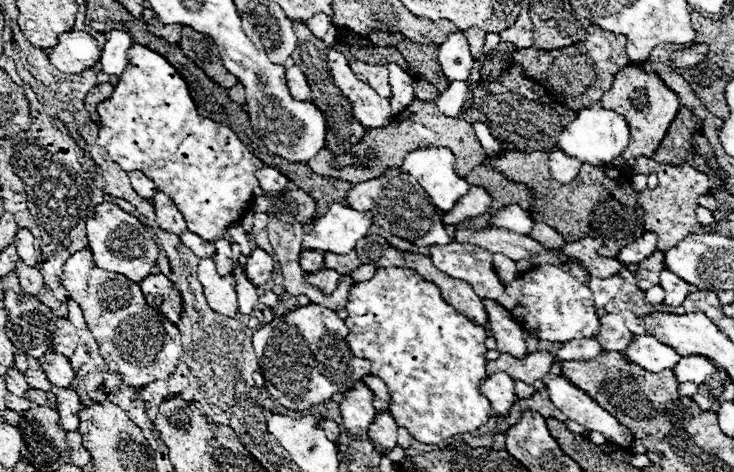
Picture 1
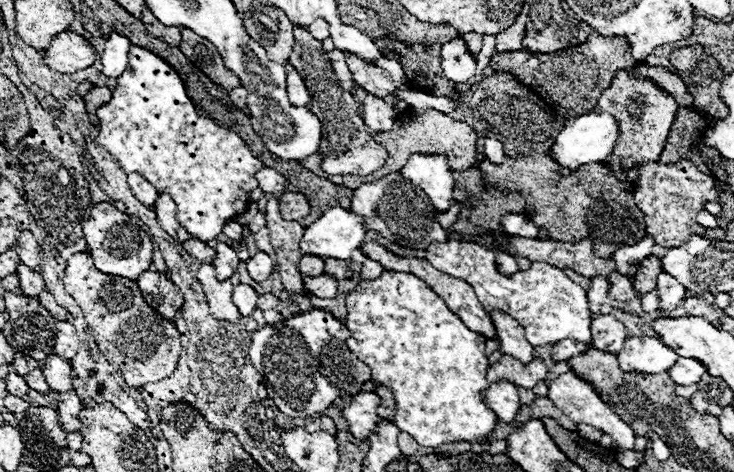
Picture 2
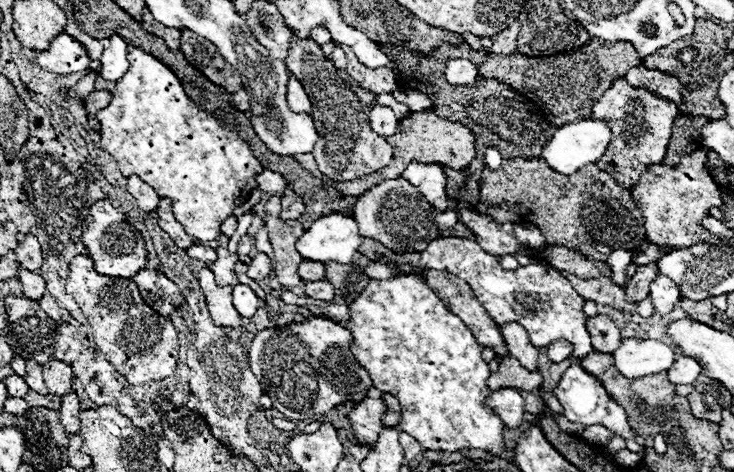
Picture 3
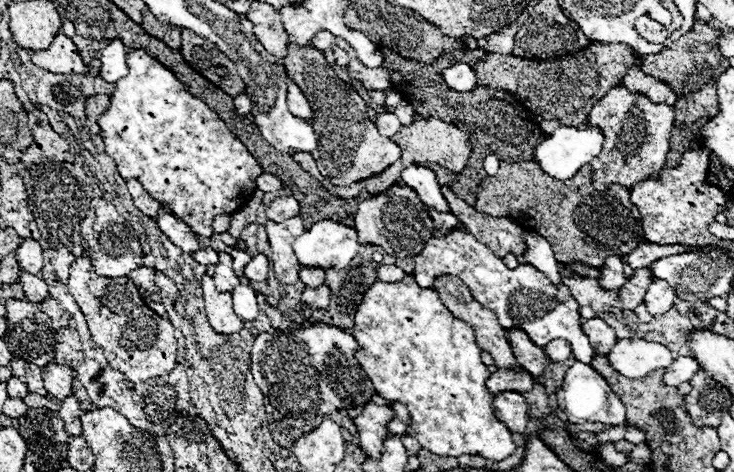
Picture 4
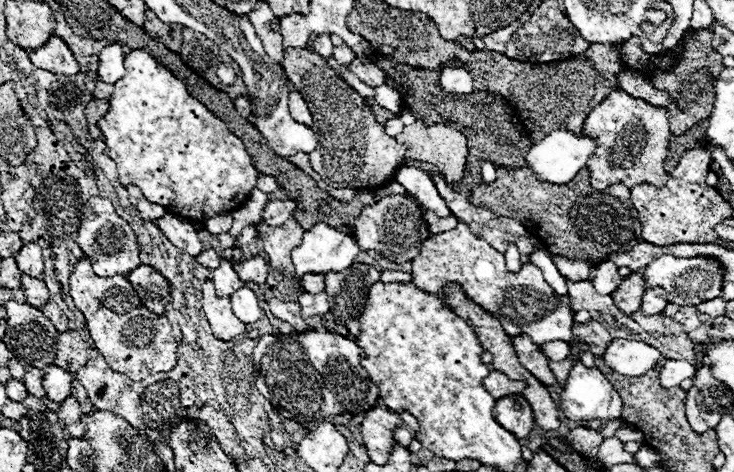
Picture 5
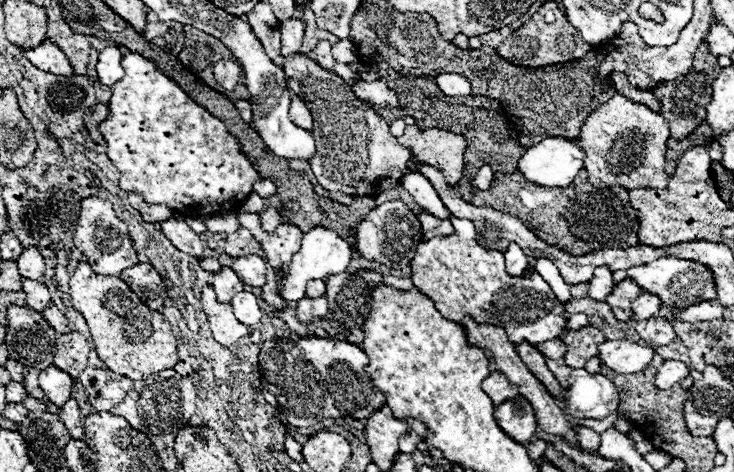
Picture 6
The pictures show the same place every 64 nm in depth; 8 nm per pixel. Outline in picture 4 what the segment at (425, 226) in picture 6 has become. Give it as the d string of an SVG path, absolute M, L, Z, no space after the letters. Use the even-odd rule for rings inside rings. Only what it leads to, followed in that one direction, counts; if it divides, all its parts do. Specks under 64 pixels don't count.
M430 208L428 214L430 214L430 218L434 220L434 228L436 228L436 230L452 230L452 228L454 228L454 216L452 216L450 212L442 214L442 212L436 212L436 210Z

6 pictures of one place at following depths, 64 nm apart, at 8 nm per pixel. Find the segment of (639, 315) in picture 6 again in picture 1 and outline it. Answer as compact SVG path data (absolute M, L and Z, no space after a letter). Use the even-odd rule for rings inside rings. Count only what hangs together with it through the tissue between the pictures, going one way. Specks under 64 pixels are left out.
M662 270L660 272L660 286L664 288L664 304L666 306L680 306L682 300L690 294L690 284L684 284L676 274Z

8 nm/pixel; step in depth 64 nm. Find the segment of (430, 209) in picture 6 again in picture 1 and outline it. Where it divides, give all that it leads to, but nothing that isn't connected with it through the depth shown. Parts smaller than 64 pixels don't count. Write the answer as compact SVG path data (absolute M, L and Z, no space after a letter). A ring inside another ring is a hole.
M448 148L412 150L402 164L402 172L414 176L430 194L434 206L448 212L466 192L468 184L454 172L454 156Z

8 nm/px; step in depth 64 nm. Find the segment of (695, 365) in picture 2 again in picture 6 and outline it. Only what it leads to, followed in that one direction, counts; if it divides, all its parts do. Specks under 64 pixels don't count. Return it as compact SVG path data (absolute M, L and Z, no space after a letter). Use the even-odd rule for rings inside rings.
M664 360L664 364L660 366L660 370L656 372L656 380L654 386L660 390L668 390L674 384L678 384L682 378L686 378L690 372L686 368L686 364L678 362L678 360Z

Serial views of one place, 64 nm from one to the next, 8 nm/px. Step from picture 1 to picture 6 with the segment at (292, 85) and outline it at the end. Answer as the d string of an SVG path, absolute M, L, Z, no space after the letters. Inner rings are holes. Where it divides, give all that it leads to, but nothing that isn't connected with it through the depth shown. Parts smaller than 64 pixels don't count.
M292 96L292 104L290 104L290 120L300 126L306 128L308 132L312 132L312 114L310 110L304 106L302 100L298 100L296 96Z

